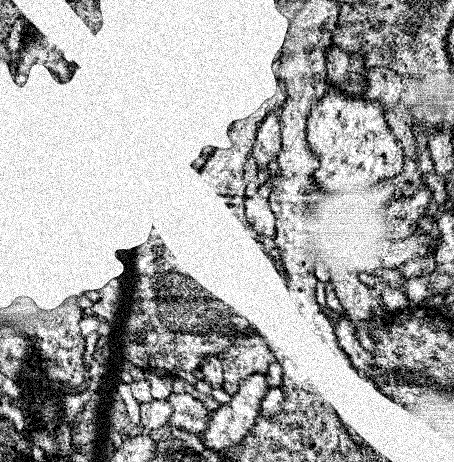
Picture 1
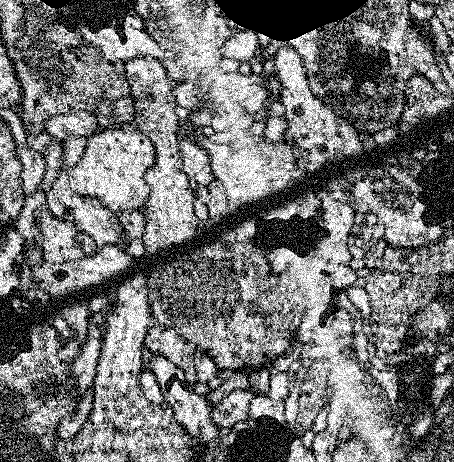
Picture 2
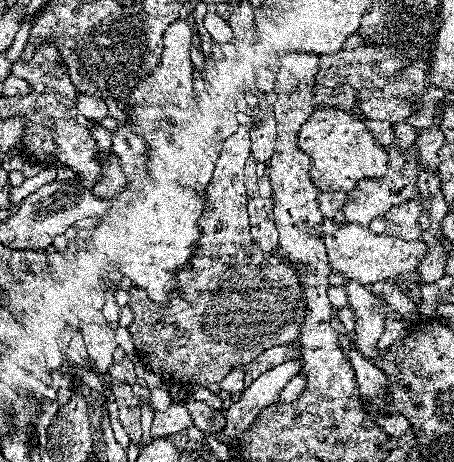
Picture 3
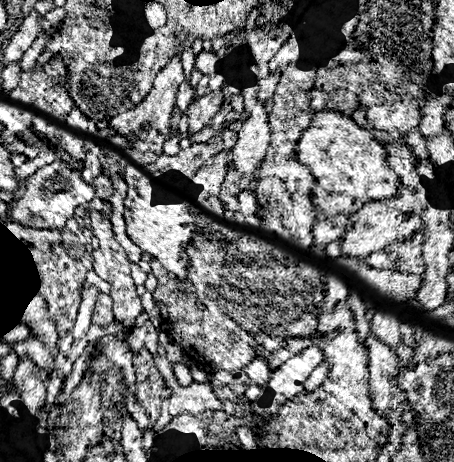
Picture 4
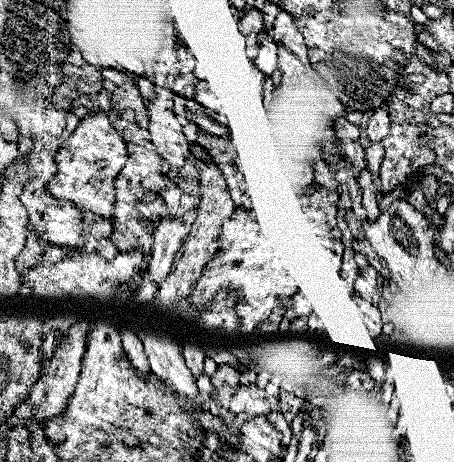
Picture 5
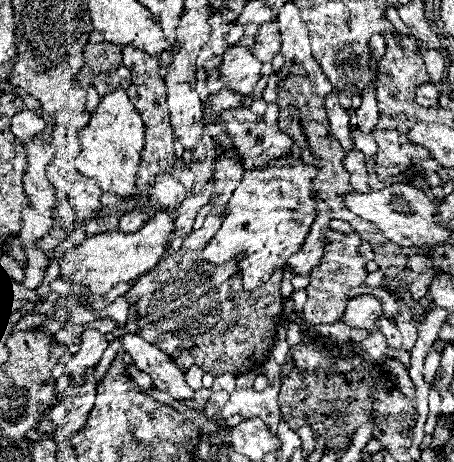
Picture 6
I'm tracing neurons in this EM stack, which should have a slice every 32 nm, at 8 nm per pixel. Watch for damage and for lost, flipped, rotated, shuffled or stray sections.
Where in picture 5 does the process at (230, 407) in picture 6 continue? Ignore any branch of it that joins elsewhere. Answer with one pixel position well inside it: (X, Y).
(250, 400)

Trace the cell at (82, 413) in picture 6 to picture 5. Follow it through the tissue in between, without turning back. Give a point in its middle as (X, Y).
(55, 387)

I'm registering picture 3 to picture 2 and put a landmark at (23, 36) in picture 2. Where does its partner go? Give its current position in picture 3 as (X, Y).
(421, 20)

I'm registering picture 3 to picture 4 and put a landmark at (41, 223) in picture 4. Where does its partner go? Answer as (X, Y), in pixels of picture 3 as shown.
(25, 242)

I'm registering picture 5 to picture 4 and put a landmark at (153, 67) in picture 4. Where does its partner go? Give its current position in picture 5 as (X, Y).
(308, 32)

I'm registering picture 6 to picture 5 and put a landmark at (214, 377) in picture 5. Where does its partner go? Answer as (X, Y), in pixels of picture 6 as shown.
(212, 386)

